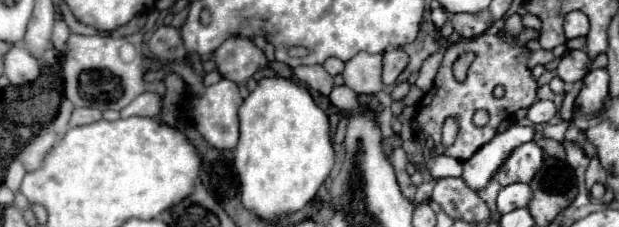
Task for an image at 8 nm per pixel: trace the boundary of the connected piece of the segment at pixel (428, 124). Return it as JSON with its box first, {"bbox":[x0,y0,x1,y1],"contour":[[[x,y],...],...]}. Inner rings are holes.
{"bbox":[416,29,538,161],"contour":[[[526,29],[522,35],[516,37],[518,45],[512,47],[512,45],[504,43],[498,33],[496,35],[480,35],[480,37],[472,39],[472,41],[456,43],[456,45],[452,45],[444,53],[442,65],[440,65],[438,75],[434,79],[436,85],[416,105],[416,125],[418,125],[418,131],[422,133],[422,137],[426,141],[434,143],[434,147],[436,147],[434,151],[436,153],[454,157],[458,161],[470,159],[482,145],[486,145],[496,135],[496,129],[498,129],[498,125],[504,119],[512,117],[512,113],[516,113],[522,107],[530,107],[536,101],[536,89],[538,89],[538,85],[536,85],[536,79],[532,77],[532,71],[526,65],[530,51],[524,47],[526,41],[536,39],[536,37],[538,37],[538,33],[534,29]],[[464,53],[474,53],[476,57],[470,63],[466,79],[460,83],[452,75],[452,65]],[[496,85],[502,85],[504,91],[506,91],[506,95],[502,99],[496,99],[492,95],[492,89]],[[478,109],[484,109],[490,115],[490,121],[484,127],[476,127],[472,123],[472,117],[474,117],[474,113]],[[448,117],[456,119],[456,123],[458,123],[458,137],[456,137],[456,141],[454,141],[452,147],[444,149],[442,143],[440,143],[440,135],[442,135],[442,125],[444,125],[444,121]]]}

